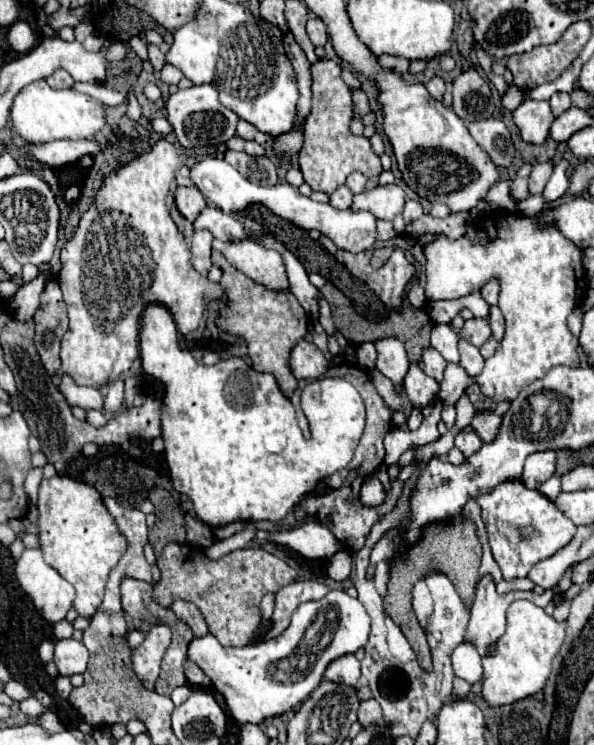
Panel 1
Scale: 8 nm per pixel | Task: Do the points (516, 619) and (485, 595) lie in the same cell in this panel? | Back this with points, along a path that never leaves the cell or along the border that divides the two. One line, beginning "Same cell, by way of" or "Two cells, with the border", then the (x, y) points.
Two cells, with the border (494, 652), (496, 651), (497, 641), (506, 631), (506, 612), (511, 603), (514, 603), (516, 600), (531, 600), (536, 606), (544, 608)

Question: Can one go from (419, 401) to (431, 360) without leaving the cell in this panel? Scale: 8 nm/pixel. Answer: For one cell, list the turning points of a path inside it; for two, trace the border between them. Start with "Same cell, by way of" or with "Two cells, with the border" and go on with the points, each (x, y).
Two cells, with the border (420, 363), (422, 364), (423, 371), (426, 371), (427, 375), (430, 375), (432, 378), (435, 378), (438, 382), (440, 382)

